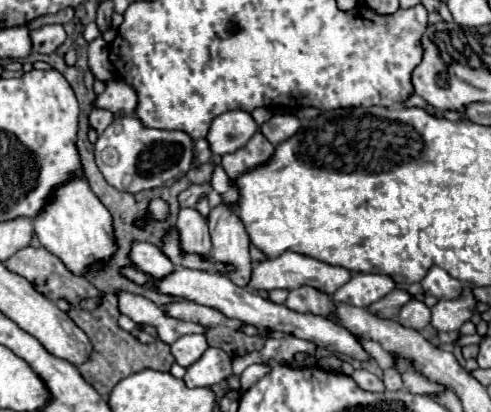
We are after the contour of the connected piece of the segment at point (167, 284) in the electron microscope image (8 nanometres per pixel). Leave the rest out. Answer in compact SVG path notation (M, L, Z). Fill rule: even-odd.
M176 268L166 280L154 282L158 286L158 290L162 294L172 294L172 296L182 296L188 300L194 300L202 306L210 306L220 310L224 316L228 318L236 318L240 322L246 324L254 324L258 328L268 328L268 330L278 330L284 334L292 334L296 338L304 338L314 342L320 348L328 348L330 352L338 352L350 358L356 358L360 362L368 360L370 354L364 350L364 346L360 344L360 340L346 328L342 328L340 324L334 324L332 320L318 316L318 314L300 314L294 312L290 308L286 308L284 304L274 304L272 300L264 300L262 296L258 296L256 292L248 290L248 288L238 288L236 284L232 284L226 276L220 274L210 274L204 270L188 270L188 268Z

